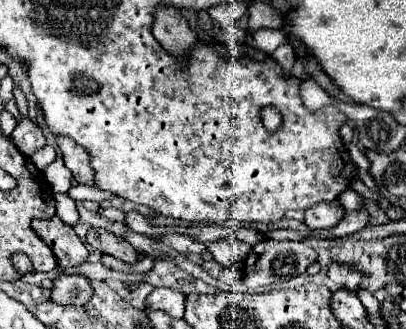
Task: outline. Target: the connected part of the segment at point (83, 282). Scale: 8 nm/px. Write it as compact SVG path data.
M59 275L51 287L51 301L59 305L85 305L93 295L87 277Z

